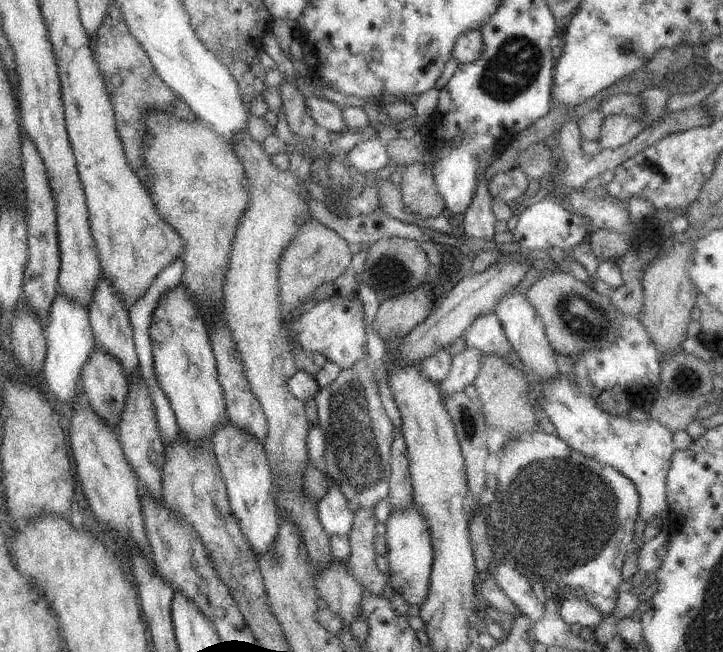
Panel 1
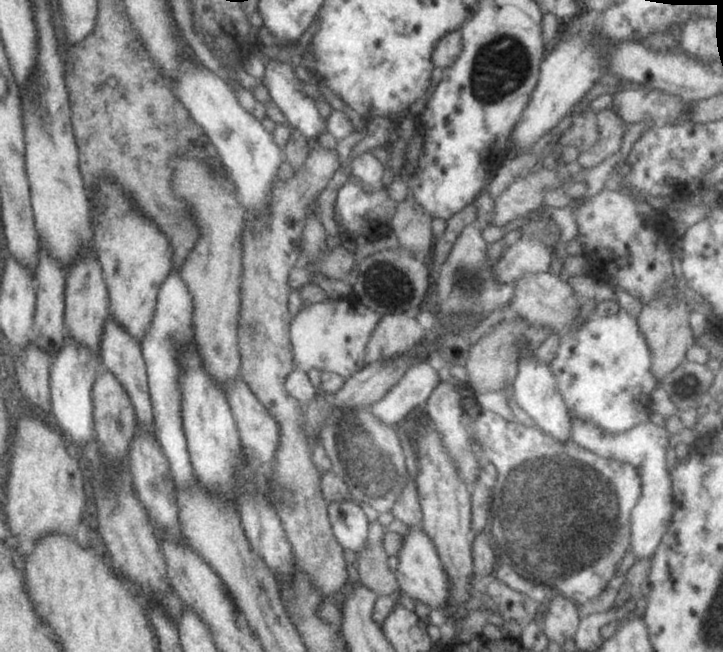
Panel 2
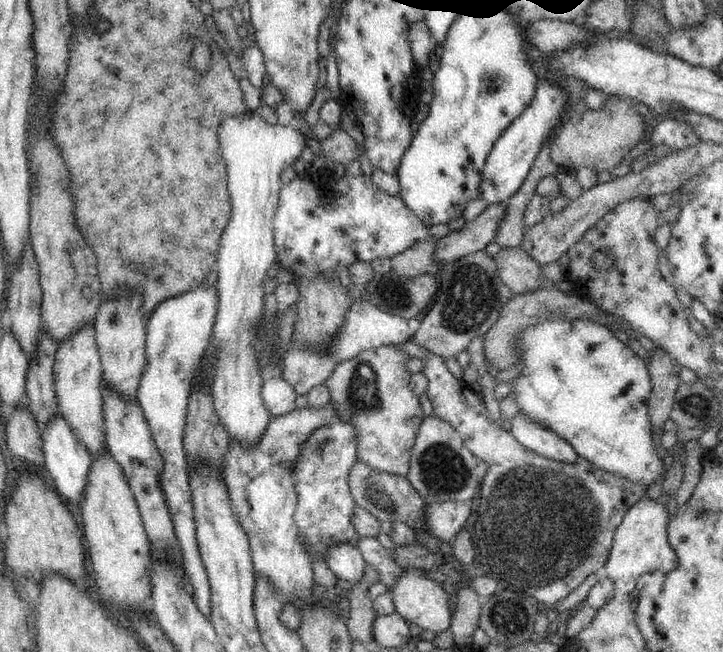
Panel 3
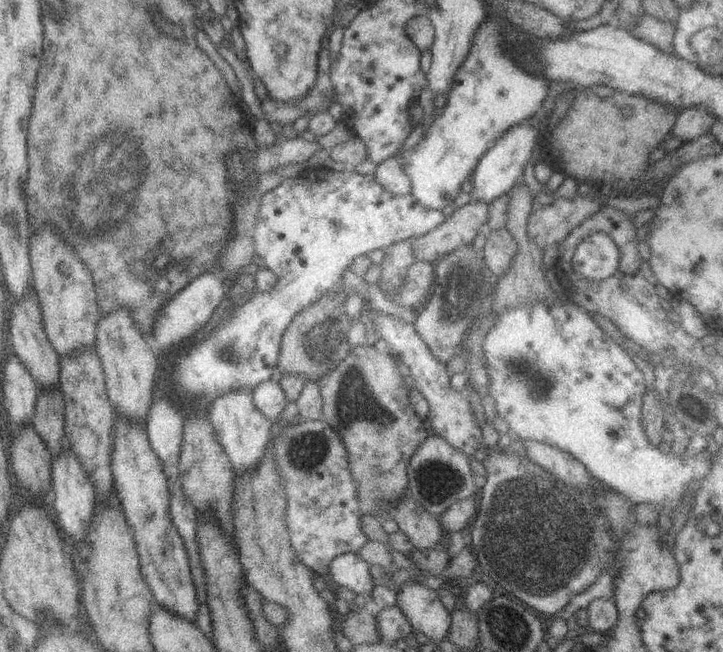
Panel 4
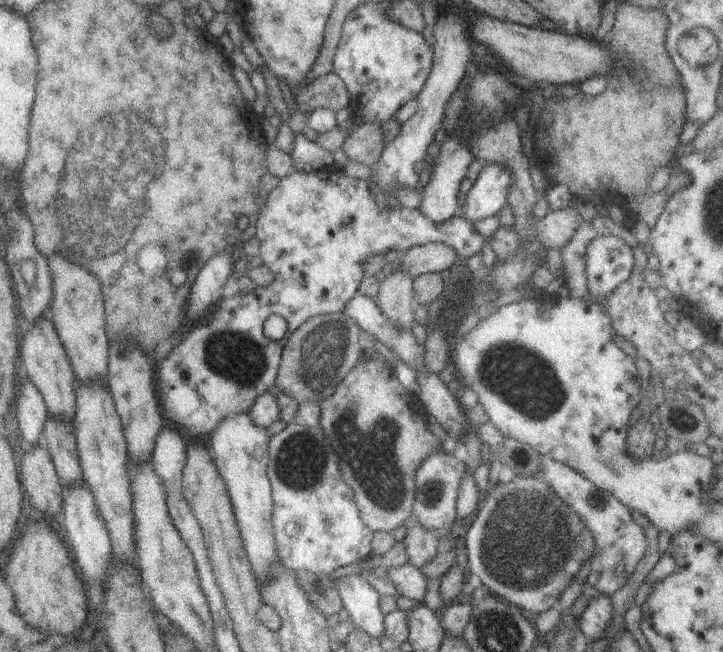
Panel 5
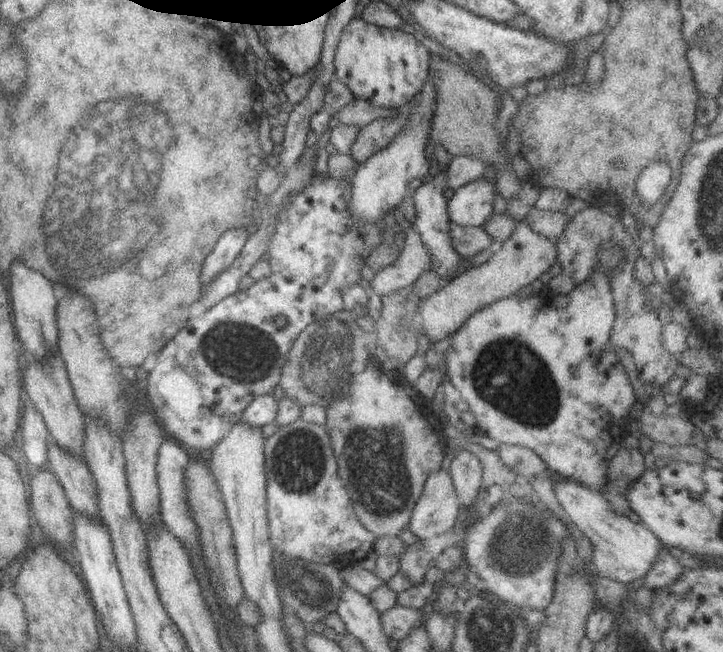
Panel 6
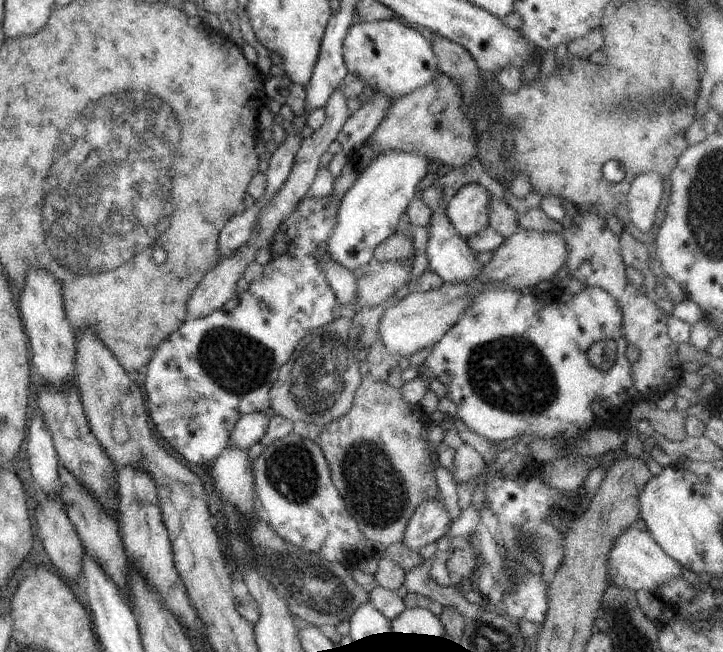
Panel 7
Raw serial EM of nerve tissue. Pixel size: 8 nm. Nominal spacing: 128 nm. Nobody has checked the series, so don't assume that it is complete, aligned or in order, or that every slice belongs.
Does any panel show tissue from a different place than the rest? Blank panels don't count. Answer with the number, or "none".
none

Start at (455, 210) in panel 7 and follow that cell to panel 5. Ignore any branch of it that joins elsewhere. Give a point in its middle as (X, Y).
(490, 195)

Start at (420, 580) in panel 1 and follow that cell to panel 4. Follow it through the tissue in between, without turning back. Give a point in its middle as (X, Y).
(422, 604)

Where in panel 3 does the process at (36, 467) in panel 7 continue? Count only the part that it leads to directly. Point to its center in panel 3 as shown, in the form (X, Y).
(12, 367)

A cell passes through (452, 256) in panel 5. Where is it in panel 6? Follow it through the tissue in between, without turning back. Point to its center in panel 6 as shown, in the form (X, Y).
(416, 257)

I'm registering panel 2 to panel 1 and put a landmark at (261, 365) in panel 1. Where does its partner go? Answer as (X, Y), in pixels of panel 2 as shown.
(267, 366)

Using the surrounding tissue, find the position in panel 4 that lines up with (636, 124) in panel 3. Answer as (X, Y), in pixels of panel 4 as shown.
(642, 125)

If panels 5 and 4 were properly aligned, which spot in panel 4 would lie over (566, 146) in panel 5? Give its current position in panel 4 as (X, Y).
(567, 145)

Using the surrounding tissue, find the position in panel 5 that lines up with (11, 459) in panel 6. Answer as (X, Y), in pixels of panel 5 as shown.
(12, 458)

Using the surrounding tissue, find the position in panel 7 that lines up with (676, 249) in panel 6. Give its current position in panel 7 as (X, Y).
(673, 256)

